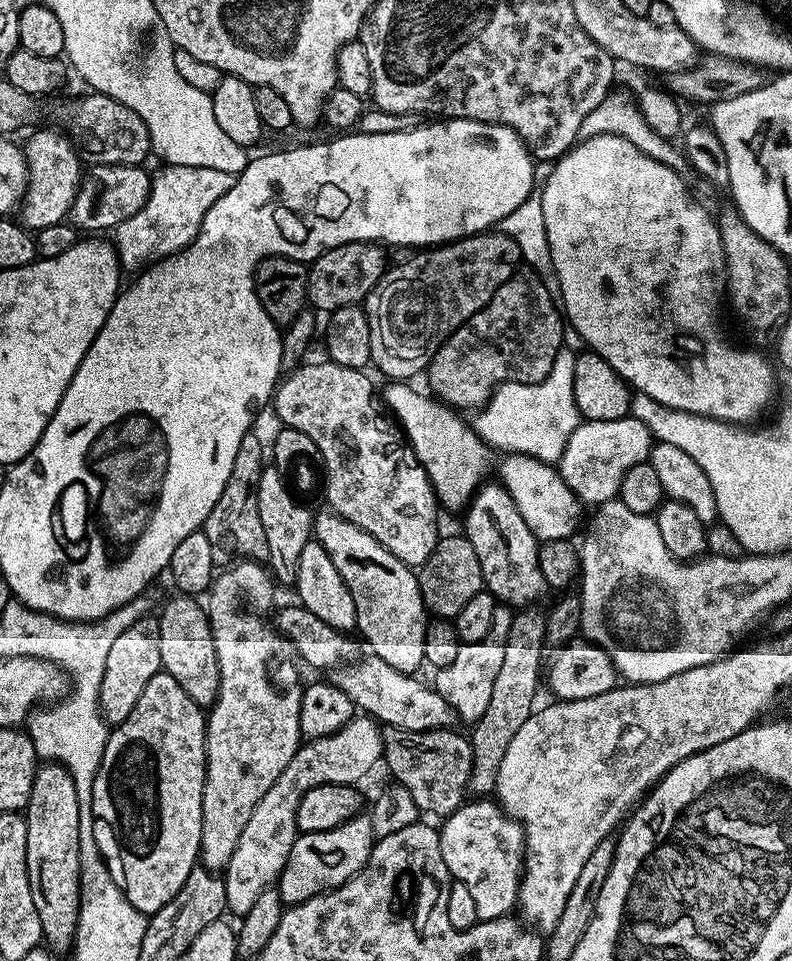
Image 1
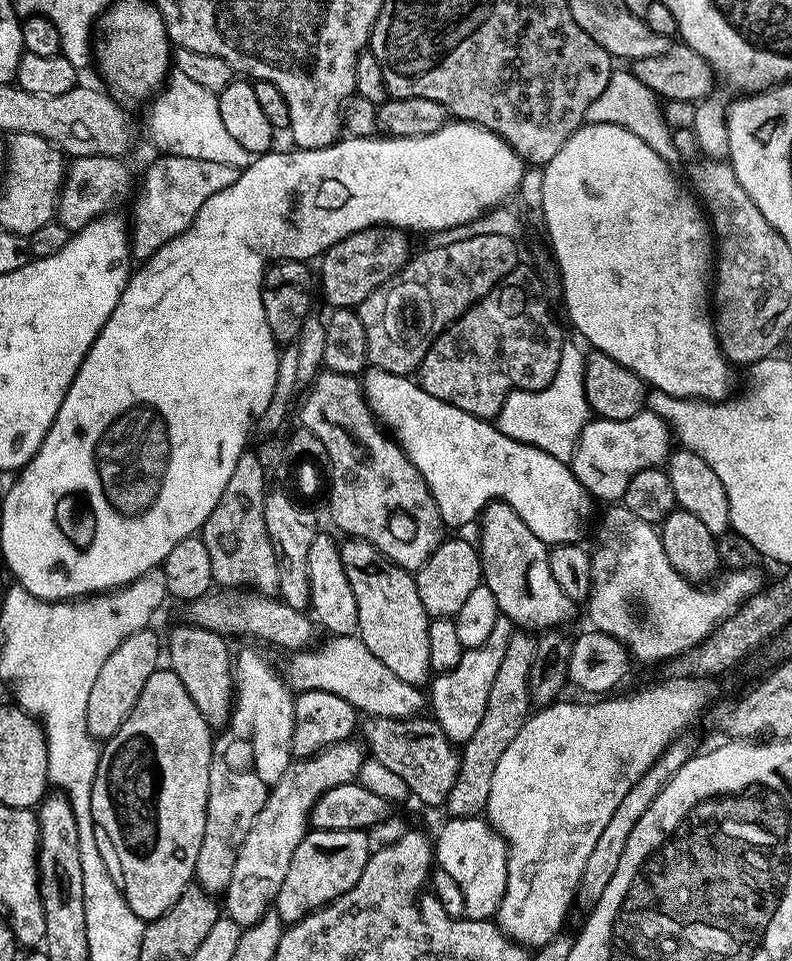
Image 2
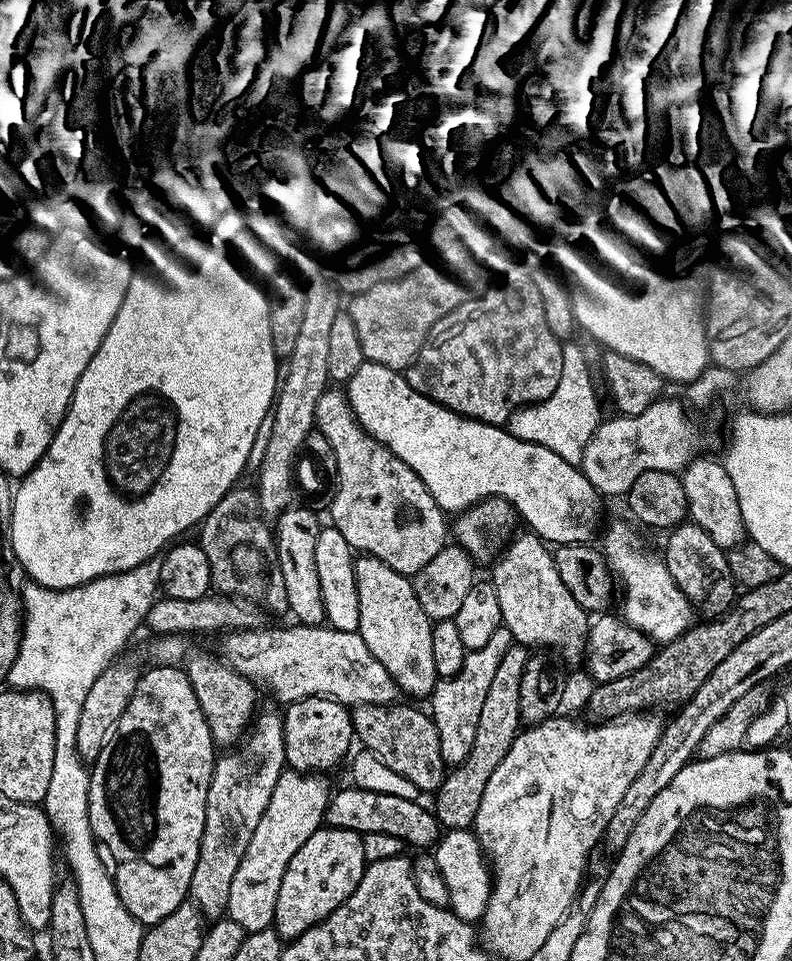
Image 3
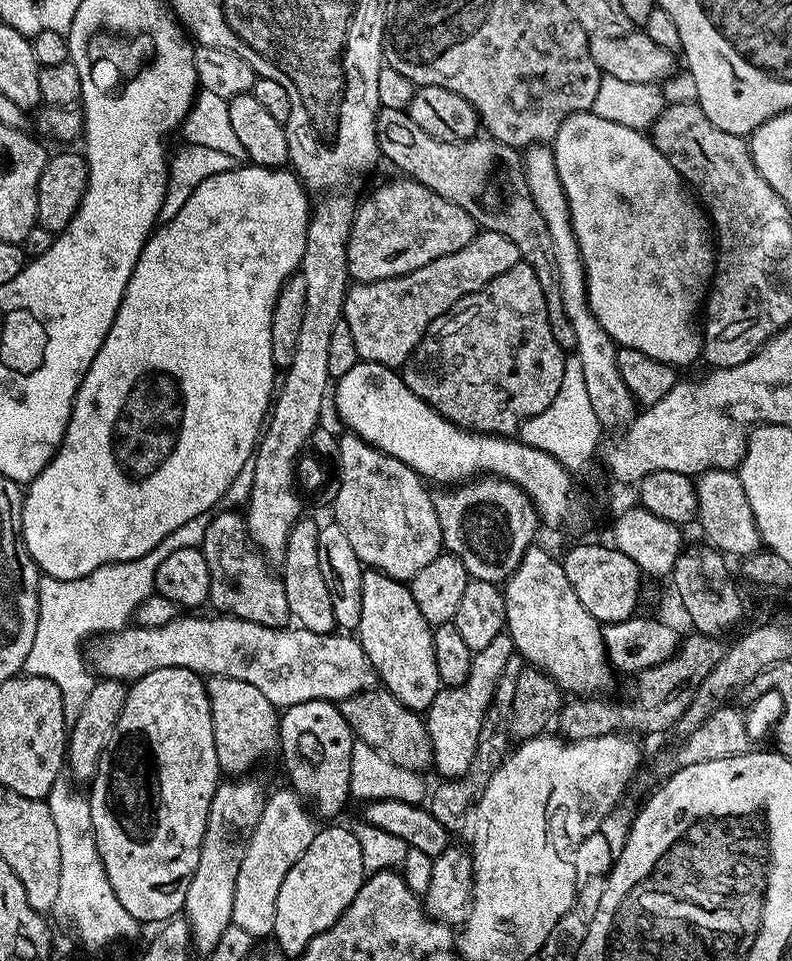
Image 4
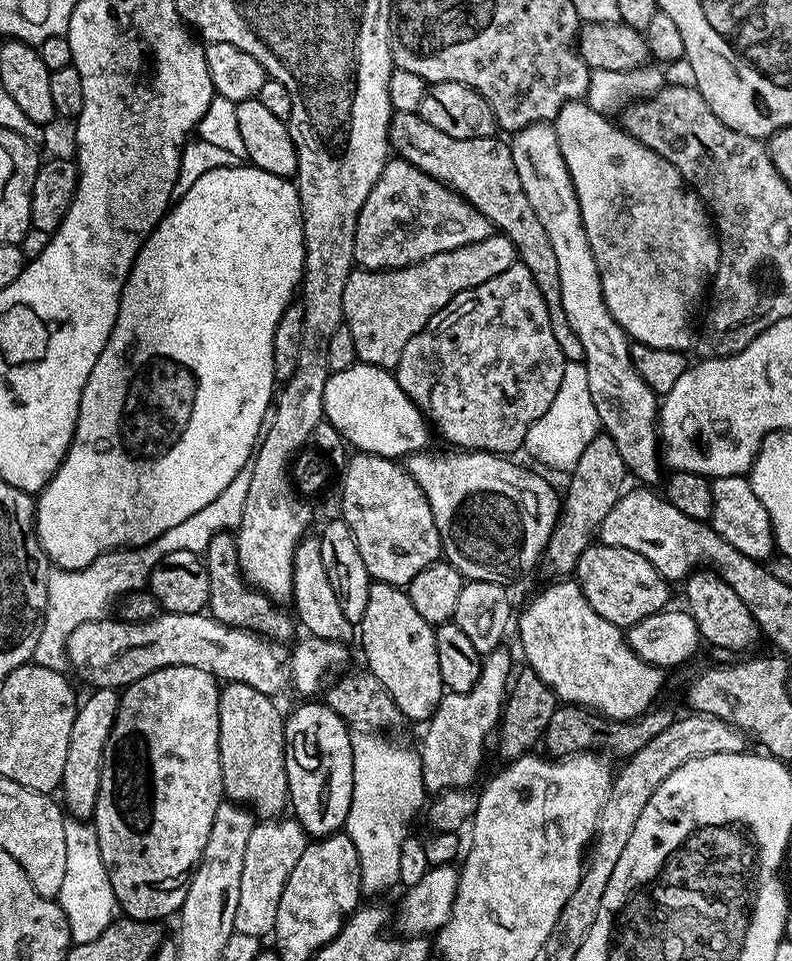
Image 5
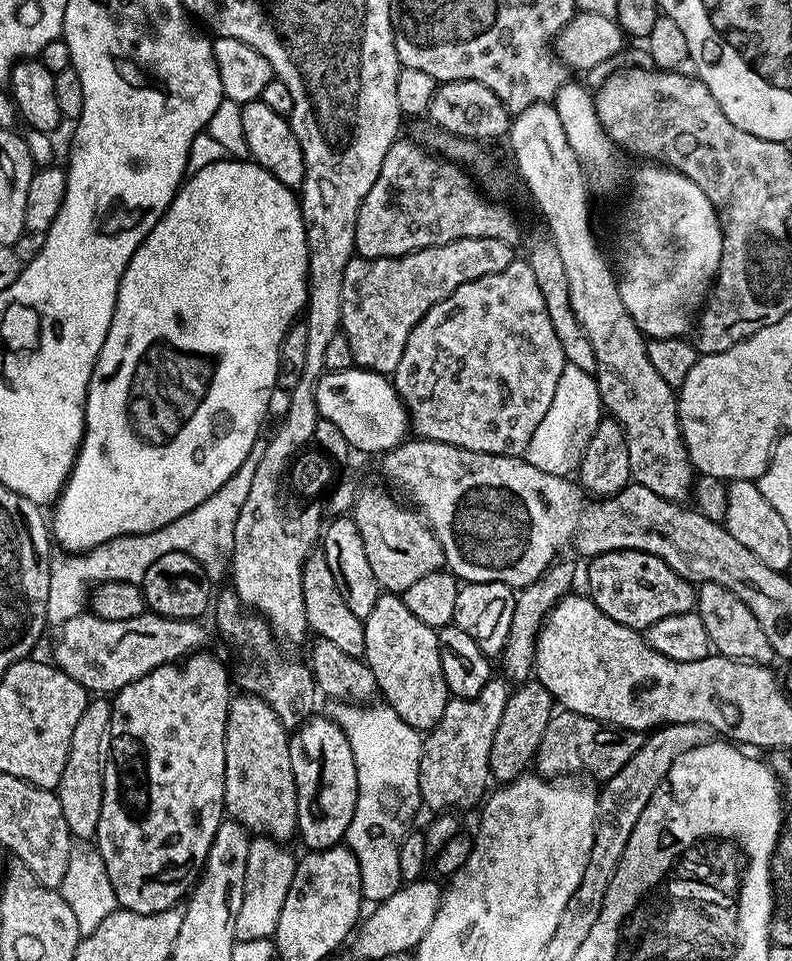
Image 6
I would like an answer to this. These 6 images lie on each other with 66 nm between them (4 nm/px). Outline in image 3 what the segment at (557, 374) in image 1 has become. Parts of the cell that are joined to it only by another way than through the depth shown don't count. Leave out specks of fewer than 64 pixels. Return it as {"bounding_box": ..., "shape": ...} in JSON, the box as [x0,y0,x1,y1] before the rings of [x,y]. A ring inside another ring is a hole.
{"bounding_box":[506,342,602,465],"shape":[[[568,342],[564,344],[562,354],[562,378],[558,382],[558,390],[537,404],[526,404],[519,408],[508,419],[506,425],[509,432],[526,442],[534,442],[538,446],[546,446],[554,450],[566,462],[579,465],[584,456],[586,446],[594,434],[594,430],[602,422],[600,404],[596,401],[596,388],[592,385],[592,372],[588,369],[588,360],[578,345]]]}

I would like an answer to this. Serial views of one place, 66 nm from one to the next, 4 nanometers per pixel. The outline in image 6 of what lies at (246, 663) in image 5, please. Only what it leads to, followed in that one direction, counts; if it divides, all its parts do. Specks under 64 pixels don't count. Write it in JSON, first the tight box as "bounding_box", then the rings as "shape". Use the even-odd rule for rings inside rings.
{"bounding_box":[54,614,205,694],"shape":[[[91,614],[69,615],[65,624],[59,625],[56,636],[56,657],[54,663],[61,668],[74,682],[92,694],[115,694],[125,688],[130,682],[150,674],[163,664],[174,664],[199,652],[205,647],[203,623],[195,620],[171,620],[165,616],[145,614],[138,618],[126,618],[126,622],[106,622]]]}

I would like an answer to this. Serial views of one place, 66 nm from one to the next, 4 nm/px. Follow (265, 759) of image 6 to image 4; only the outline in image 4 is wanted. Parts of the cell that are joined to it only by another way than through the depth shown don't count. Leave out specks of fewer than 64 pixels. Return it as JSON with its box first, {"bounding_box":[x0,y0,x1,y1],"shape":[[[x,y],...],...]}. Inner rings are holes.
{"bounding_box":[206,676,281,778],"shape":[[[208,676],[206,680],[210,714],[214,722],[214,746],[218,754],[221,773],[240,778],[259,760],[275,753],[280,746],[281,713],[262,694],[262,690],[250,686],[250,682],[238,682],[238,678]]]}

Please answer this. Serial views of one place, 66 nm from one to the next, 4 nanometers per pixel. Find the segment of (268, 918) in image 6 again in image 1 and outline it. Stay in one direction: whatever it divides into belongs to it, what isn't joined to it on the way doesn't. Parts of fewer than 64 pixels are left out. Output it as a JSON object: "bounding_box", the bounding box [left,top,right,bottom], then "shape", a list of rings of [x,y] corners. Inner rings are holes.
{"bounding_box":[223,714,384,918],"shape":[[[363,714],[353,716],[350,722],[346,722],[346,726],[342,726],[334,734],[301,743],[294,758],[290,758],[289,764],[286,765],[286,770],[278,774],[278,782],[274,782],[274,786],[270,786],[270,790],[262,794],[258,806],[254,806],[250,822],[246,822],[246,827],[238,837],[234,855],[230,857],[227,868],[223,869],[229,913],[233,912],[236,918],[243,918],[250,906],[254,906],[258,894],[262,894],[262,890],[273,887],[279,881],[286,866],[286,858],[290,858],[290,850],[298,835],[296,811],[306,790],[314,790],[314,786],[323,784],[359,785],[359,780],[376,763],[381,763],[383,755],[384,733],[381,725],[372,717]]]}

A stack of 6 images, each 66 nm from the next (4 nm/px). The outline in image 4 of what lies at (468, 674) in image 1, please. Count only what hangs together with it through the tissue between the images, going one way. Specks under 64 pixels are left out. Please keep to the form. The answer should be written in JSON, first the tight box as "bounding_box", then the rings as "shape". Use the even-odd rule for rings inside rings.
{"bounding_box":[426,631,516,777],"shape":[[[507,631],[500,632],[498,638],[475,652],[466,682],[453,688],[441,687],[440,693],[426,710],[428,733],[432,739],[432,768],[440,771],[441,777],[461,776],[470,770],[470,762],[474,762],[474,750],[478,750],[478,734],[482,734],[484,715],[494,698],[494,690],[502,678],[506,662],[510,662],[515,652],[516,647]]]}

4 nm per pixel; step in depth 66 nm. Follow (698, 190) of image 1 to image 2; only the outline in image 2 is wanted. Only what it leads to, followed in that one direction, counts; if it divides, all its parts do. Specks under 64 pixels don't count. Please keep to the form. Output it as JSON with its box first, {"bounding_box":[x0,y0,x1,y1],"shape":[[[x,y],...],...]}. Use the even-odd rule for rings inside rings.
{"bounding_box":[584,71,682,168],"shape":[[[613,71],[612,78],[607,84],[606,90],[586,110],[584,121],[588,124],[620,125],[630,130],[631,133],[642,138],[664,162],[674,168],[679,165],[678,162],[682,156],[674,134],[660,112],[658,104],[657,97],[636,76],[633,76],[631,72],[626,76],[618,76]]]}

